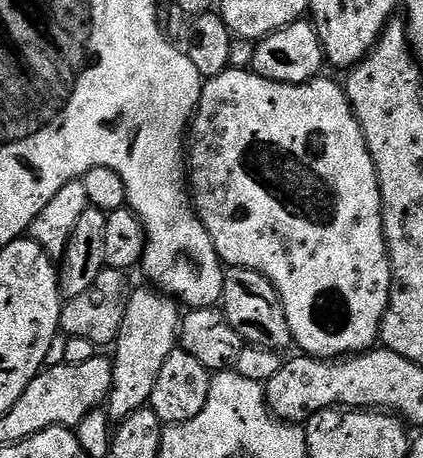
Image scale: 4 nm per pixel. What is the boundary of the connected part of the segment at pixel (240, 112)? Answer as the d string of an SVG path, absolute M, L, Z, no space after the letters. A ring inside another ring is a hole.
M227 68L204 83L199 107L189 125L189 191L195 212L201 218L219 259L227 268L248 268L265 274L273 282L283 303L285 318L289 322L291 339L300 353L316 356L318 360L338 360L344 356L357 356L369 352L380 343L383 319L391 301L391 259L387 253L387 239L383 233L383 203L381 186L365 134L359 119L351 109L347 89L335 80L316 78L300 84L273 82L261 78L245 68Z

